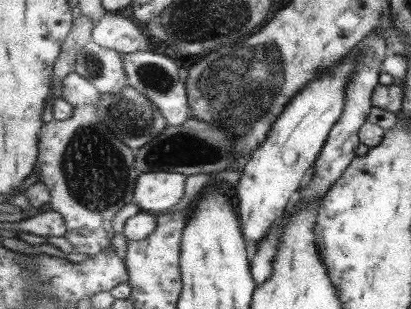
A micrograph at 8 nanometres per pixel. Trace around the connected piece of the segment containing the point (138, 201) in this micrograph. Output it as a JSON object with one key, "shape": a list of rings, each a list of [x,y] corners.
{"shape":[[[178,172],[142,173],[138,176],[133,203],[144,213],[166,213],[182,200],[186,179]]]}

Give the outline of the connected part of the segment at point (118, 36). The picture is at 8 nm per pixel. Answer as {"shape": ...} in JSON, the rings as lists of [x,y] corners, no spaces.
{"shape":[[[113,13],[96,25],[93,36],[98,44],[120,51],[122,54],[148,51],[151,38],[143,31],[143,27],[135,22],[128,13]]]}

